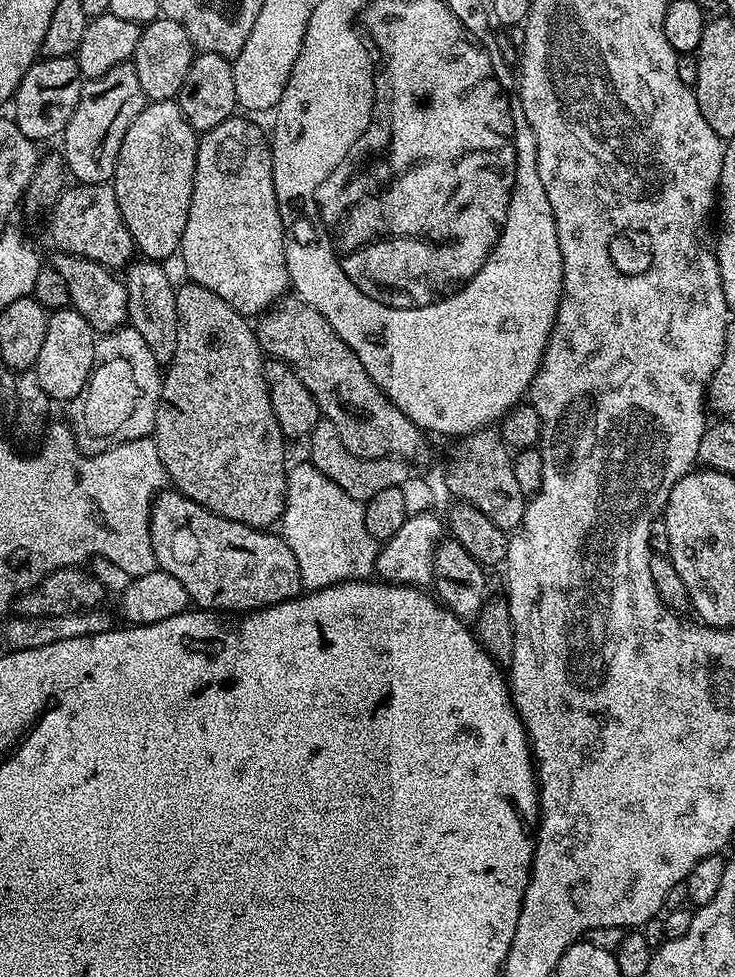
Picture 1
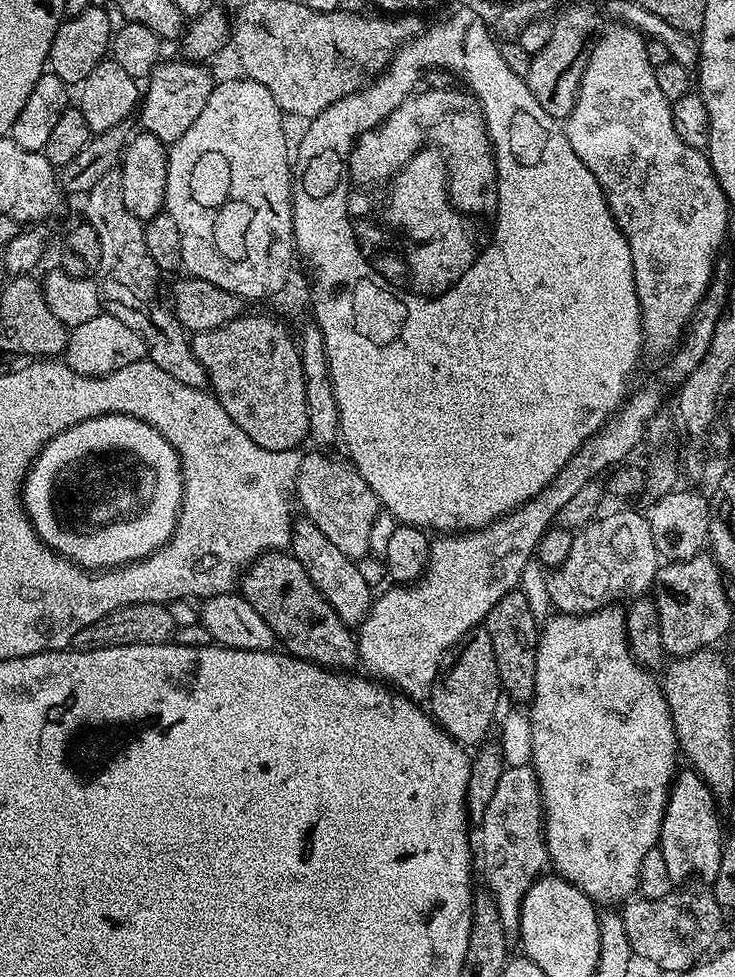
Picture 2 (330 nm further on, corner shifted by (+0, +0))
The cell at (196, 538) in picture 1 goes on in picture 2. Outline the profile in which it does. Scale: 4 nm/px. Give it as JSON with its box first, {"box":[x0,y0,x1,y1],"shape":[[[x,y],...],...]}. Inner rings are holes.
{"box":[238,551,360,670],"shape":[[[287,551],[263,552],[258,559],[252,561],[244,569],[238,581],[238,588],[246,598],[246,602],[250,602],[250,606],[262,618],[266,618],[266,626],[270,626],[270,630],[282,645],[283,651],[298,657],[299,660],[309,660],[311,664],[320,664],[329,670],[352,670],[355,669],[352,667],[360,664],[360,652],[356,648],[353,629],[344,624],[342,618],[338,618],[334,606],[330,606],[330,602],[326,602],[326,598],[322,598],[322,594],[314,586],[314,582],[310,582],[310,574],[306,574],[302,562],[298,562],[295,556]]]}

